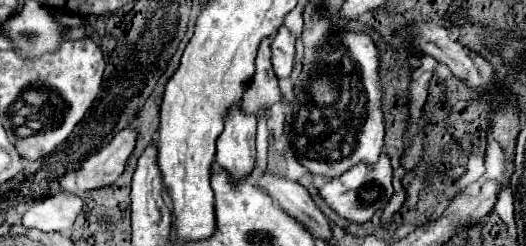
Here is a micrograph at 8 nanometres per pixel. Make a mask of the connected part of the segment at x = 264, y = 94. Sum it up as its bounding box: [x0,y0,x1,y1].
[242,38,280,114]

